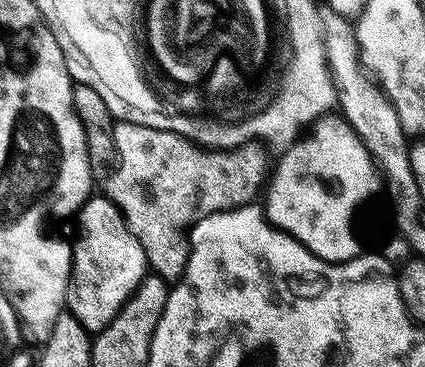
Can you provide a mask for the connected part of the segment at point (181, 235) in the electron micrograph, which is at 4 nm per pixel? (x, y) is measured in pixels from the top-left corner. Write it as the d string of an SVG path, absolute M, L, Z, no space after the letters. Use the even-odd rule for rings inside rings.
M127 120L115 123L114 137L118 163L104 182L104 195L120 210L124 222L128 222L128 230L136 234L136 242L144 246L149 271L167 282L177 282L186 273L190 257L190 229L213 212L227 212L229 208L243 208L251 203L268 180L267 149L258 142L225 150L206 148L175 132L156 130Z

